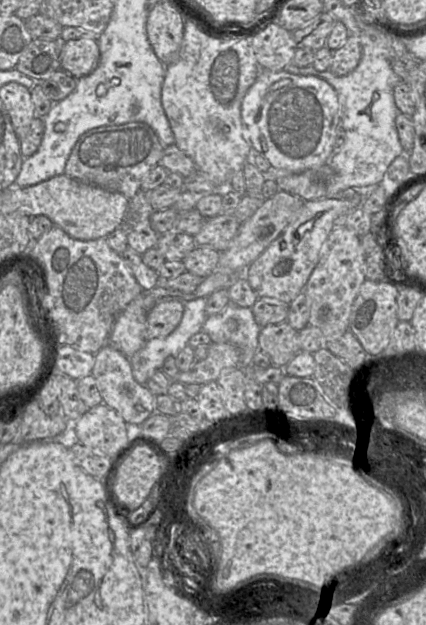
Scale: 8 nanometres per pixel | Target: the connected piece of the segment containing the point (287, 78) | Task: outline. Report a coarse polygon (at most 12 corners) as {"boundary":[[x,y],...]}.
{"boundary":[[260,69],[243,137],[272,166],[327,164],[334,88]]}

